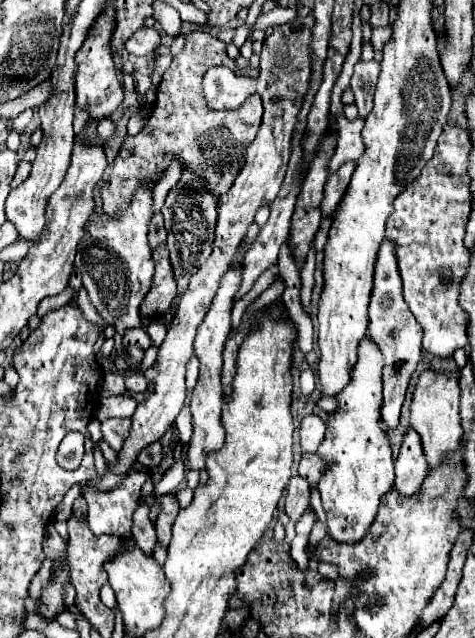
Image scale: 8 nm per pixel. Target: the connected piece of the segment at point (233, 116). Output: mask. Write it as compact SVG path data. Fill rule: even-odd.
M201 29L187 35L183 51L173 57L173 63L163 73L151 117L137 135L127 135L123 139L111 175L101 187L101 199L105 203L103 211L107 215L117 215L119 211L127 209L131 203L131 195L139 187L155 187L173 161L179 161L183 169L191 167L191 171L199 171L201 179L207 181L207 191L211 191L211 195L227 195L231 183L243 169L245 149L257 135L263 107L261 99L249 99L233 111L211 111L205 105L201 79L209 67L221 63L235 71L235 61L227 55L227 43L211 37L207 31Z

